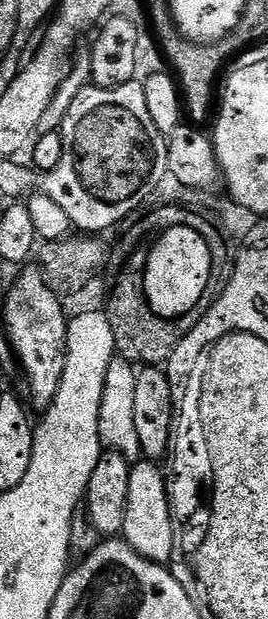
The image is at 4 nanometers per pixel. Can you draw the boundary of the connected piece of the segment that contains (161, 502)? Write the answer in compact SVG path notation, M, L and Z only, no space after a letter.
M137 461L129 468L131 482L127 485L127 517L123 538L144 559L152 563L168 564L173 558L175 540L173 540L173 526L169 493L166 487L166 472L153 461Z

